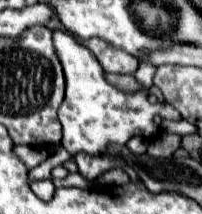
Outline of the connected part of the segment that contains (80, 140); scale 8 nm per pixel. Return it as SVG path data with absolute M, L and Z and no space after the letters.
M54 31L54 49L62 63L65 77L65 96L58 109L58 119L62 123L64 135L62 145L74 157L76 153L88 155L102 155L106 153L108 145L124 145L130 137L142 135L146 139L158 135L158 127L152 123L155 115L163 119L182 119L179 112L169 103L148 103L148 93L124 93L114 85L106 83L104 71L98 65L94 53L90 53L84 45L80 45L74 35L68 31Z

